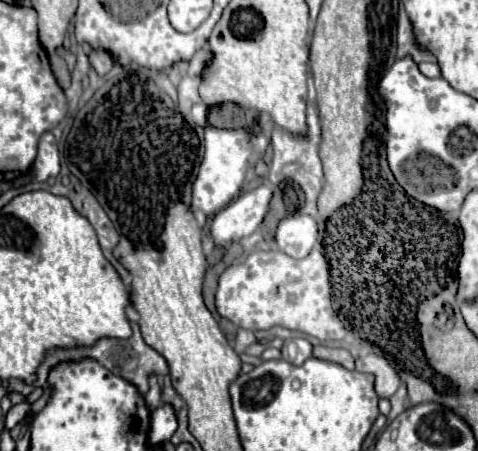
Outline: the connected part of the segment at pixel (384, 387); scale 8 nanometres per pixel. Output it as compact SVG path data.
M365 355L365 357L355 359L355 369L363 371L363 373L371 373L375 377L373 387L375 387L375 393L379 395L379 399L389 399L401 383L395 369L379 355Z

